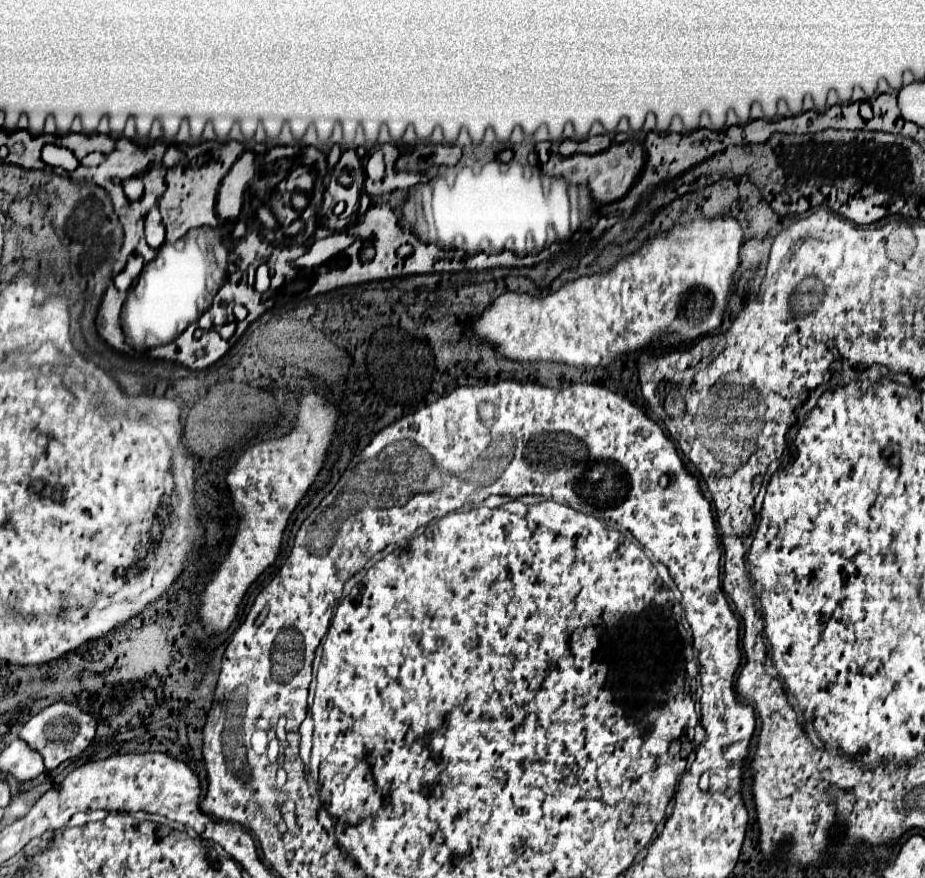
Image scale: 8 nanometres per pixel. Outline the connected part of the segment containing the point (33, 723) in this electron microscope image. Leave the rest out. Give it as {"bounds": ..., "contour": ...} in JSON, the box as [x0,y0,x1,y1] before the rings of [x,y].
{"bounds":[20,703,96,769],"contour":[[[54,703],[46,709],[42,709],[38,715],[34,715],[20,731],[20,739],[24,739],[32,749],[40,751],[44,757],[46,769],[56,769],[62,761],[76,757],[82,753],[96,733],[96,719],[82,713],[76,705],[70,703]]]}

